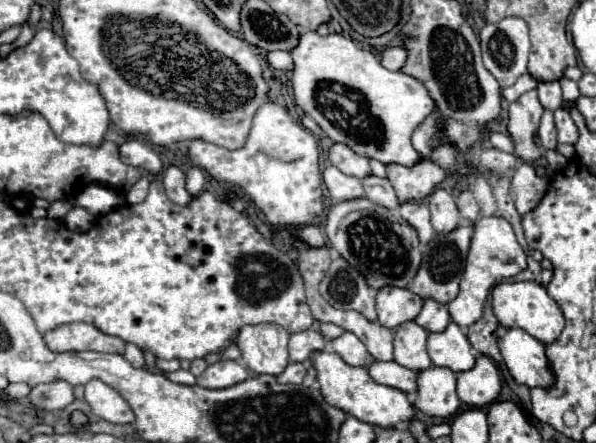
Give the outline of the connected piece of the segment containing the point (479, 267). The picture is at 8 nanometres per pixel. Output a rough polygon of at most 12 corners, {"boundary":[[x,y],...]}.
{"boundary":[[482,217],[460,293],[448,303],[460,327],[482,317],[492,287],[526,269],[510,223]]}

